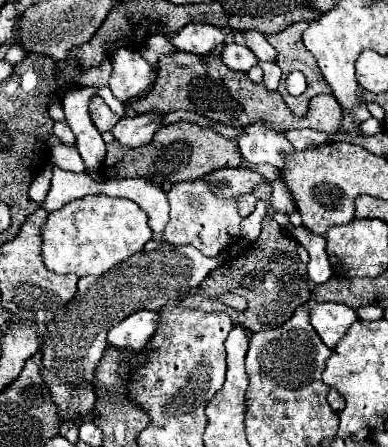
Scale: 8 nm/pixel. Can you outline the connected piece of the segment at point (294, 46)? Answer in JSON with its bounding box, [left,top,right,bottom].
[267,21,331,117]

